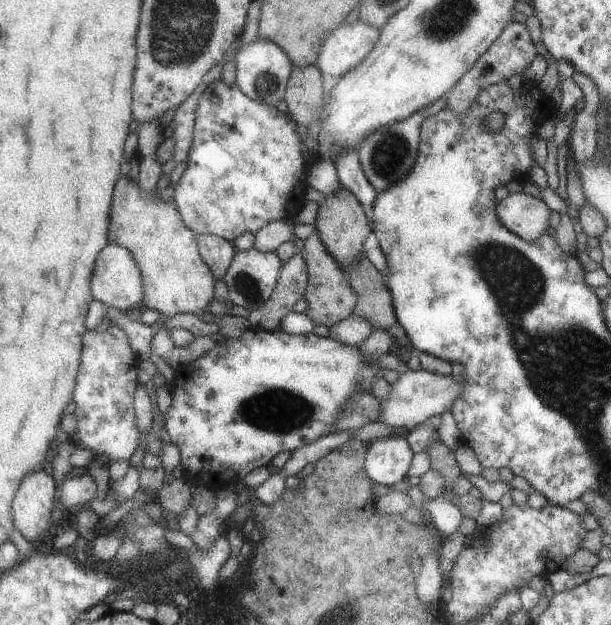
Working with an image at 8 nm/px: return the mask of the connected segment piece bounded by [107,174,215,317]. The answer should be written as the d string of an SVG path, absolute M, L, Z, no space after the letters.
M128 174L116 182L107 238L132 254L140 274L142 303L166 317L182 312L199 316L214 298L215 279L198 253L194 232L185 226L171 198L158 197L158 189L142 191Z

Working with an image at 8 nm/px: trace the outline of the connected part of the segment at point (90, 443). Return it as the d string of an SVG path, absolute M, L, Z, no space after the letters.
M115 324L100 333L87 330L81 338L82 353L72 390L72 401L76 406L72 415L76 425L68 434L69 439L75 448L90 450L94 456L105 454L109 461L127 461L140 441L138 421L132 407L139 360L129 346L127 335Z

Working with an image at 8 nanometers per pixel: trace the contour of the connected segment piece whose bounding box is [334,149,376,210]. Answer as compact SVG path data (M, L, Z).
M347 151L334 162L334 167L342 188L353 193L364 210L371 210L376 192L361 172L359 151Z

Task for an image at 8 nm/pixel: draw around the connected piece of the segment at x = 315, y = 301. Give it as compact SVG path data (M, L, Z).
M315 232L304 240L303 247L298 250L298 253L305 261L307 275L306 288L302 296L307 303L307 308L303 314L312 320L314 325L323 324L326 327L351 315L356 305L355 291L351 288L343 268L325 250Z

